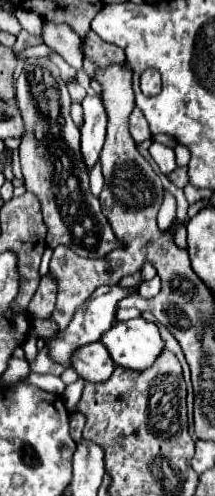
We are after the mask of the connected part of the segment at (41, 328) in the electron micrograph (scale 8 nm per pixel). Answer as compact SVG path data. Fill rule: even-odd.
M48 317L48 319L32 319L32 327L30 327L32 335L44 339L44 337L52 337L56 331L58 331L58 325L54 323L52 317Z

